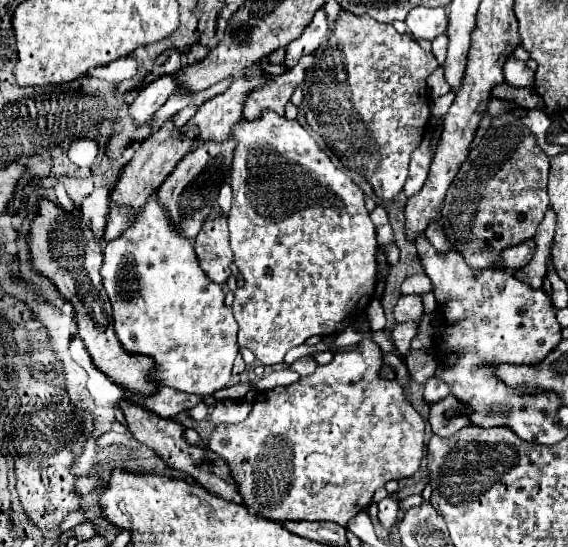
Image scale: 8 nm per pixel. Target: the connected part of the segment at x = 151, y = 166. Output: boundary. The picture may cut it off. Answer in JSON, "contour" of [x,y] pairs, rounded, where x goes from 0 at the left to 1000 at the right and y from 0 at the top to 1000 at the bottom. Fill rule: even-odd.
{"contour":[[[305,214],[269,247],[262,247],[259,254],[248,258],[248,269],[238,276],[234,291],[224,298],[224,305],[217,309],[210,335],[202,338],[199,353],[195,353],[195,389],[192,389],[192,404],[188,404],[188,419],[185,419],[185,441],[195,441],[202,433],[213,430],[217,419],[224,419],[227,411],[227,397],[224,397],[224,378],[248,378],[255,371],[255,364],[290,331],[290,324],[308,309],[308,302],[343,269],[350,265],[350,239],[333,236],[326,239],[322,232],[308,232],[305,229]]]}

